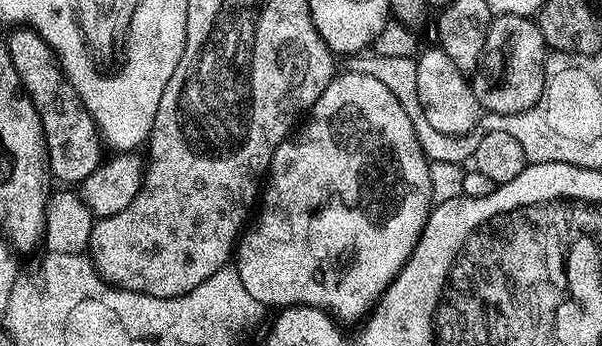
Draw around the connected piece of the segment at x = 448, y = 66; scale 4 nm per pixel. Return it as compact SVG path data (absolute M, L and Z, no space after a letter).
M433 47L425 53L425 51L417 54L416 60L418 66L414 72L414 91L418 99L419 105L422 107L422 118L432 127L436 127L436 131L440 131L449 137L465 137L473 134L473 129L478 125L478 113L480 114L480 106L476 95L474 94L474 86L468 80L467 74L460 71L460 67L456 67L456 63L452 63L452 59L448 59L448 55L440 47Z

